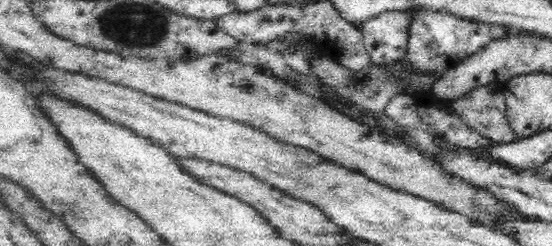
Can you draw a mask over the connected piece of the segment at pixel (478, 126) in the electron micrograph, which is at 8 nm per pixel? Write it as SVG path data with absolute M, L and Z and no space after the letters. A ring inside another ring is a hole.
M494 84L480 86L449 105L469 127L494 143L518 139L507 117L504 93Z

